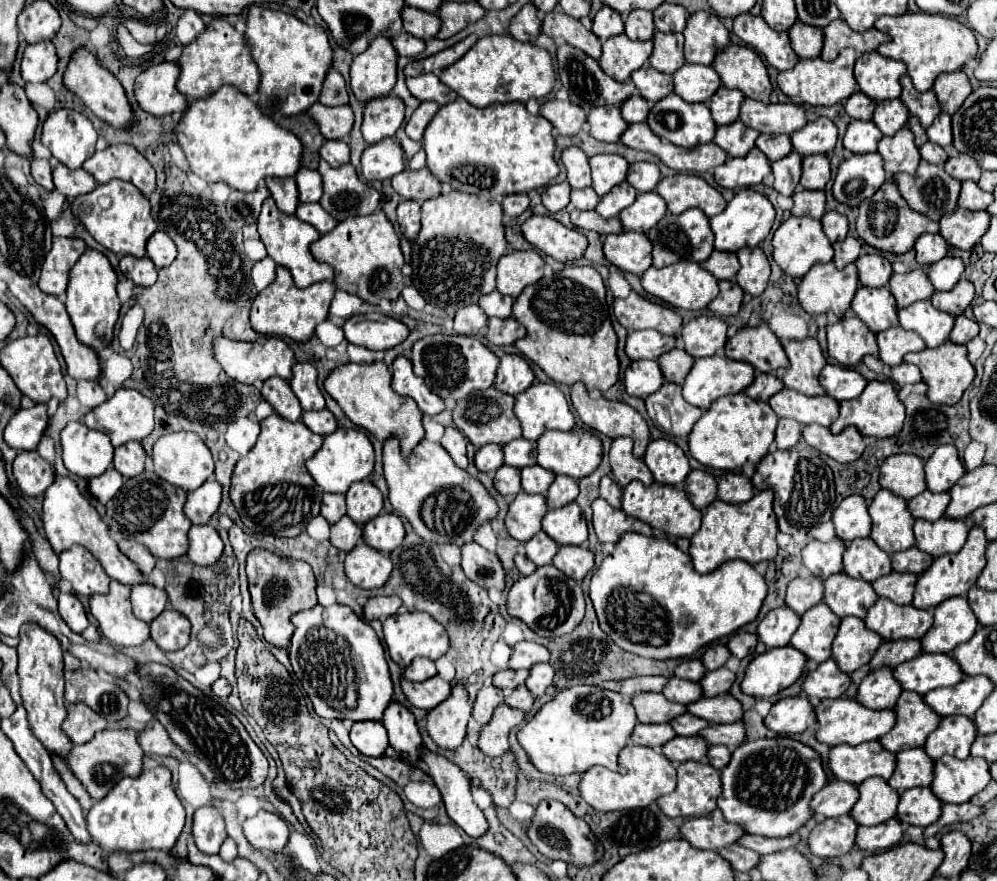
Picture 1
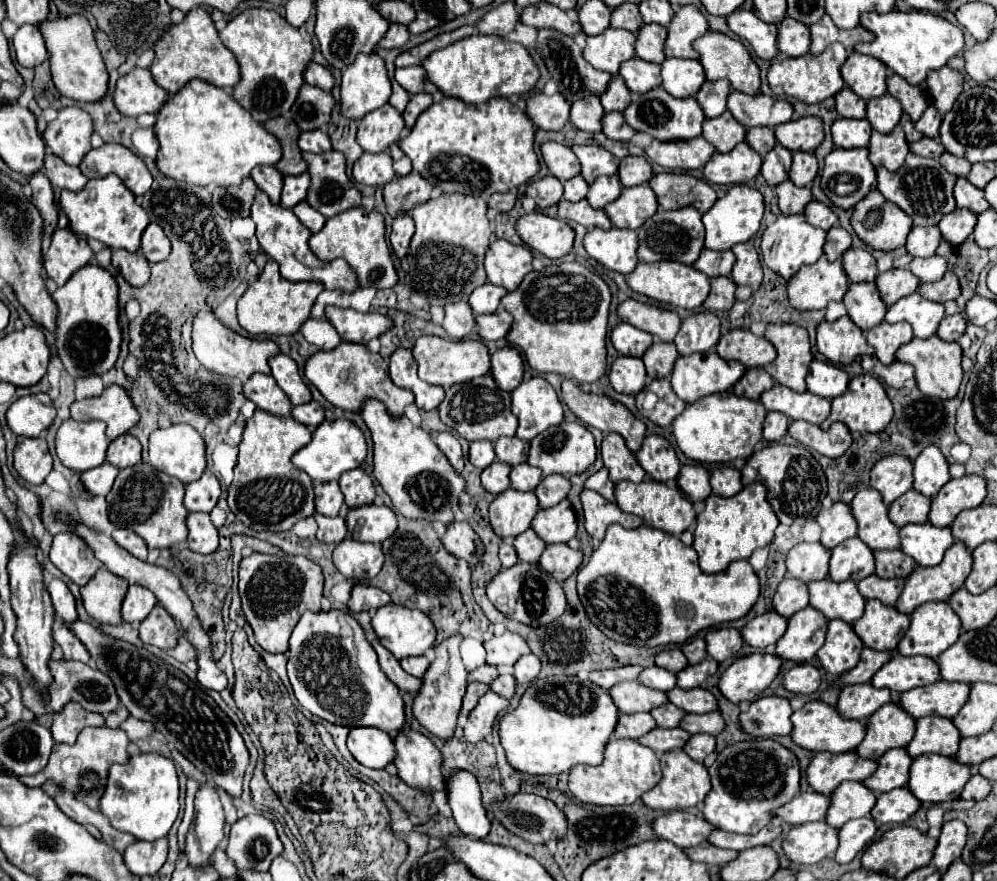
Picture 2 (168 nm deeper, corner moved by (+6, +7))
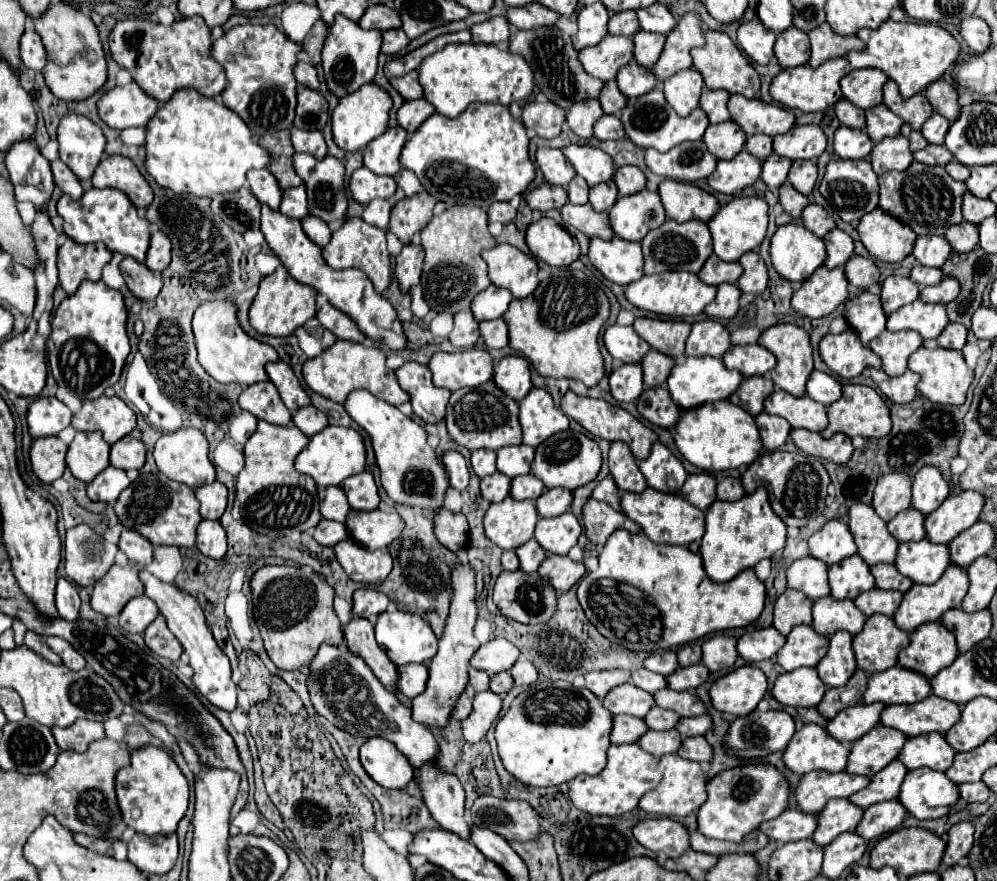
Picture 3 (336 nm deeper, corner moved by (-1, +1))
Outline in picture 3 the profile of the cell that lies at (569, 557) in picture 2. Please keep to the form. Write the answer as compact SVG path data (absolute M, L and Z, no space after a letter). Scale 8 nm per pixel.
M546 556L538 568L538 574L542 580L552 584L558 594L562 594L586 574L586 568L582 562L574 562L568 556Z

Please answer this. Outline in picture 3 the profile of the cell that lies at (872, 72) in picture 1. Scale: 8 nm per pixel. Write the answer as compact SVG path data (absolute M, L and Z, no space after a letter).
M876 68L852 70L840 80L840 90L846 100L866 110L882 104L882 86L886 80L886 74Z

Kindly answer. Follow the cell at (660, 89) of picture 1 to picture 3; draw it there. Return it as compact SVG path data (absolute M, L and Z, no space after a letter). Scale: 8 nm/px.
M634 60L628 62L628 66L622 66L618 70L616 82L618 82L620 92L626 98L636 98L656 86L656 78L652 78L652 72Z

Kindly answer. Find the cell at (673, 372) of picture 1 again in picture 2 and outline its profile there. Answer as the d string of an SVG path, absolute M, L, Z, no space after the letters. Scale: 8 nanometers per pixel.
M661 340L653 342L649 346L649 350L645 352L645 356L643 356L643 362L645 362L645 368L647 368L647 376L651 380L671 376L677 358L679 358L679 352L677 352L673 342L661 342Z

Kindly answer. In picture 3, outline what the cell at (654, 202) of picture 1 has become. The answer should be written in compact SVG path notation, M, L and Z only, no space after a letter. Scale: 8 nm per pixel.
M640 190L630 196L620 196L608 212L610 226L618 238L640 242L650 230L658 228L664 220L664 206L658 192Z

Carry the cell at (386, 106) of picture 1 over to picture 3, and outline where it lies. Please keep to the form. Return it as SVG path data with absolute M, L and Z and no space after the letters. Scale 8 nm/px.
M400 126L388 128L384 136L374 138L370 146L364 150L364 166L378 176L394 178L402 170L398 158L400 158L406 138L408 134Z

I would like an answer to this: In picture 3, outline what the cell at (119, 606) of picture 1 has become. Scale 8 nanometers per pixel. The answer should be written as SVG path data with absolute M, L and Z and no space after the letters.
M114 564L112 570L108 570L100 582L96 582L90 600L92 608L104 616L118 616L128 600L144 594L144 586L138 574L140 568L136 564Z

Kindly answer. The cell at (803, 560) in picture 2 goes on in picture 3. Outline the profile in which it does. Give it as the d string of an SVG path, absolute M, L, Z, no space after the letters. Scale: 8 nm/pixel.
M812 556L792 562L786 570L786 578L788 588L800 590L812 600L828 596L828 566L824 566L820 560L814 560Z

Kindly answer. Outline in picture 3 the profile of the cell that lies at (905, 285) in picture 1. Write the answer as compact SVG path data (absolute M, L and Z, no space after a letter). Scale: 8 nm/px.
M888 276L882 282L882 294L880 294L882 296L882 308L886 314L892 314L898 308L918 300L918 294L920 294L920 290L910 278Z

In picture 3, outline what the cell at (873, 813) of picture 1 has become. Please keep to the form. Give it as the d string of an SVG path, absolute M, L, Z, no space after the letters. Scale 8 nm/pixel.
M846 798L832 800L824 806L824 810L818 814L818 826L812 834L812 840L818 846L828 846L838 834L852 832L856 828L856 822L860 822L860 810L858 806L852 806Z

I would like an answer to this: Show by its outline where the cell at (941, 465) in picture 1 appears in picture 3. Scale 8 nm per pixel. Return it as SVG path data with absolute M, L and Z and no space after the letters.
M924 466L912 480L912 508L924 516L932 514L950 494L948 482L934 466Z

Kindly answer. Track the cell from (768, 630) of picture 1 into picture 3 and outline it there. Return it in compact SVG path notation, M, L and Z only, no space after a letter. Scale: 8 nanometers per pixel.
M770 626L770 628L762 628L756 632L744 634L738 640L736 650L746 662L754 664L760 660L774 658L774 654L784 646L784 642L786 642L786 638L782 634L778 634L778 630L774 626Z

